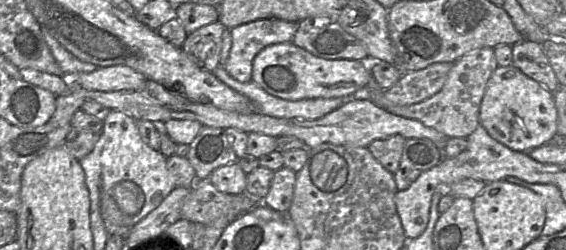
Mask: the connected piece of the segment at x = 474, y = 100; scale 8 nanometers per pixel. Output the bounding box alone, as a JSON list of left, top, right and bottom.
[365,48,497,138]

